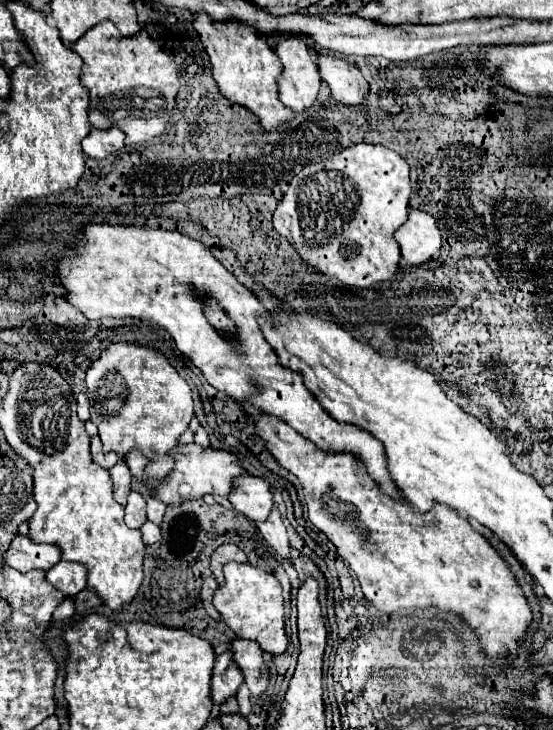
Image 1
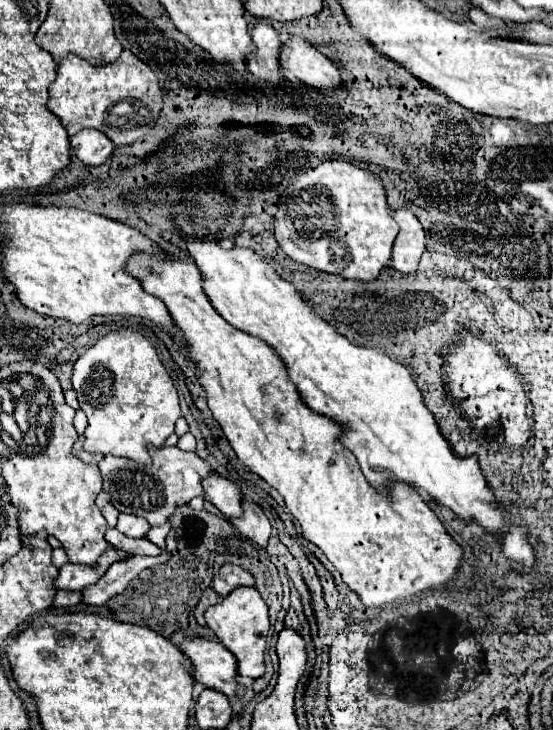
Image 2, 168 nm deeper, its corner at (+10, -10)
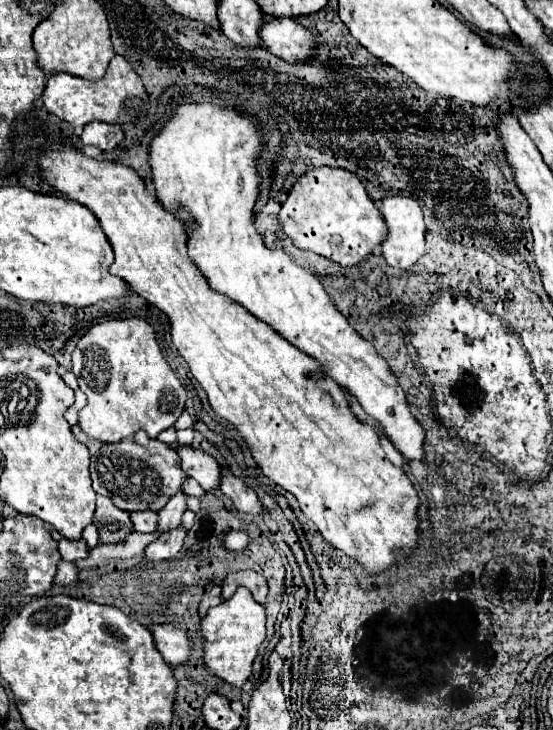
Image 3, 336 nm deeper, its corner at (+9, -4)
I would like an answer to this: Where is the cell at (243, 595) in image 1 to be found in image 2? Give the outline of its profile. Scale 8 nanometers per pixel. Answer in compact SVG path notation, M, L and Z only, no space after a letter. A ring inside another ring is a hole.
M238 587L228 597L224 597L218 605L208 607L204 617L206 617L206 625L214 631L220 643L236 655L238 673L242 677L252 677L252 679L262 677L266 671L264 653L268 643L270 617L268 617L268 605L260 597L260 593L254 587Z

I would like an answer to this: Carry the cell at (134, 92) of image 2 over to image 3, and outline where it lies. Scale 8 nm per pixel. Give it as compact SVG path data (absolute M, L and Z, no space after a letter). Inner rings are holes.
M115 55L107 67L107 73L99 81L83 81L79 77L71 77L67 73L53 75L41 95L43 105L49 113L57 115L61 121L73 127L85 127L91 121L105 121L105 123L119 123L125 125L133 121L143 109L149 107L149 95L143 87L141 77L131 69L131 65L121 57Z

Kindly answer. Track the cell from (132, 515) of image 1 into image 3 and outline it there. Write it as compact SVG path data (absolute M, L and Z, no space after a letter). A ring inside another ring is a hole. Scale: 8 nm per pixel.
M139 511L139 513L131 513L131 521L133 521L135 531L139 531L139 533L155 533L159 517L157 517L155 511Z

